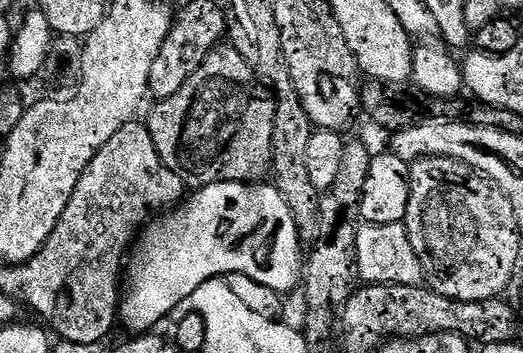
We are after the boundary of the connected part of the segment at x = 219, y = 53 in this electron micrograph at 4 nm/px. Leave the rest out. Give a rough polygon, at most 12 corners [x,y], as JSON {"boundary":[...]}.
{"boundary":[[220,44],[145,118],[187,188],[268,177],[274,97]]}

